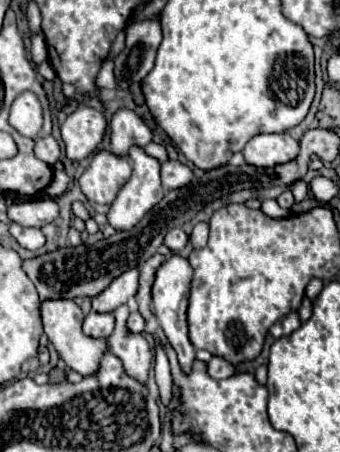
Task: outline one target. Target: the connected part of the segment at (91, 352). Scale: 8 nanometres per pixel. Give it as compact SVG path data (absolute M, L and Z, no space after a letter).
M43 300L39 306L39 314L41 314L43 330L49 338L49 342L59 352L59 356L65 360L65 364L69 368L73 368L75 372L79 372L81 376L93 374L99 366L103 352L109 346L107 346L107 340L95 340L95 338L89 338L81 332L81 324L83 324L81 308L73 300Z

